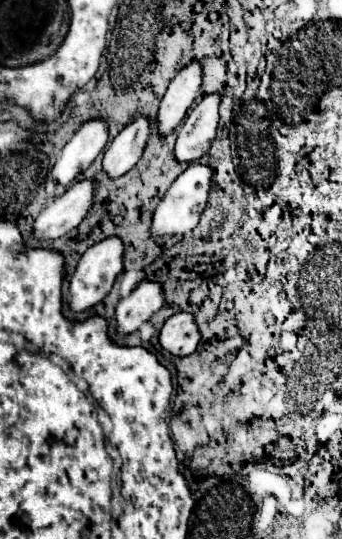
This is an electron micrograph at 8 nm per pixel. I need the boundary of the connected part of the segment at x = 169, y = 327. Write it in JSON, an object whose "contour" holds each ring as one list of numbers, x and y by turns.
{"contour":[[176,313,170,319,166,319,158,337,162,349,166,349,176,357,192,355,196,351,198,341,200,341,200,333,190,313]]}

